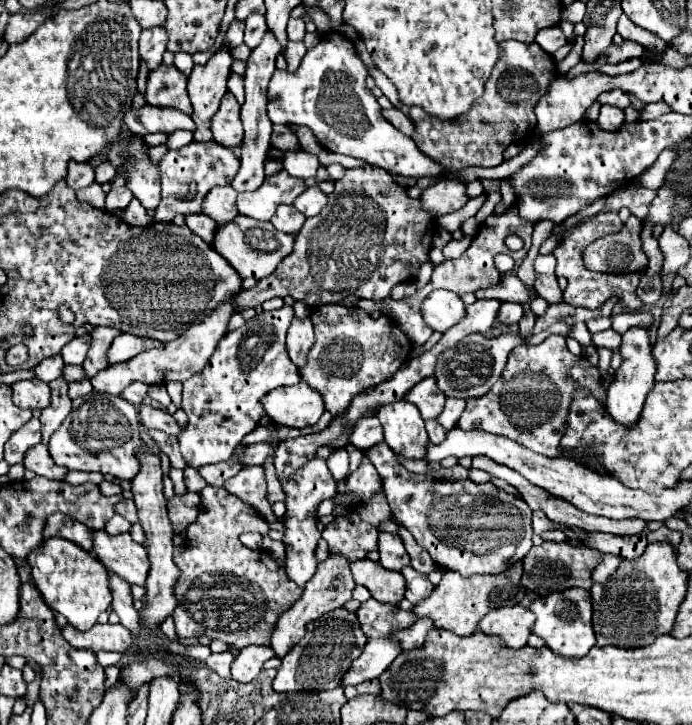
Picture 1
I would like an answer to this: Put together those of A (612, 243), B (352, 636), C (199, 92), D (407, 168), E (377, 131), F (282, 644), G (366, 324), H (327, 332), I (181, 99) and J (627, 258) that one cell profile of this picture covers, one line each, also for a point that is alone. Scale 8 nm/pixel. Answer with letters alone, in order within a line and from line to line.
A J
B
C
D E
F
G H
I

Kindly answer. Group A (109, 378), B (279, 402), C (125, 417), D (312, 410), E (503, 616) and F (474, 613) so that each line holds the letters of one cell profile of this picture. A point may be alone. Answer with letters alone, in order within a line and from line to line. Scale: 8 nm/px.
A
B D
C
E
F

